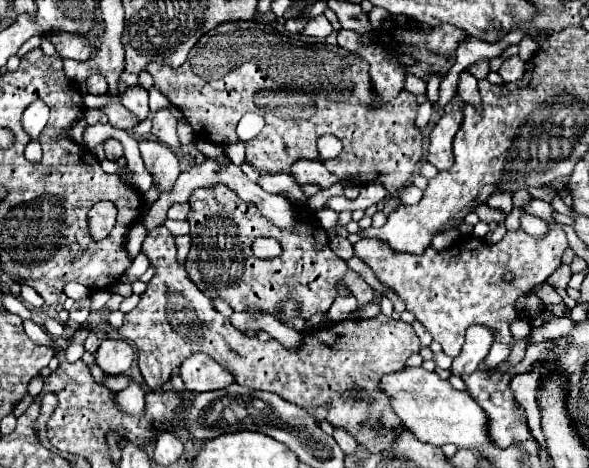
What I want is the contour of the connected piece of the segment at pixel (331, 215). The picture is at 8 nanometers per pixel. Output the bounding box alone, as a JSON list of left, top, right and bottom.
[317,205,347,237]

